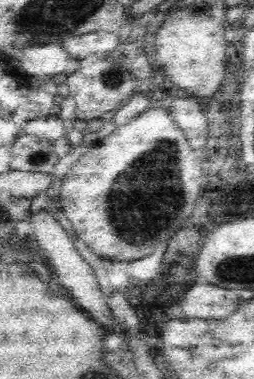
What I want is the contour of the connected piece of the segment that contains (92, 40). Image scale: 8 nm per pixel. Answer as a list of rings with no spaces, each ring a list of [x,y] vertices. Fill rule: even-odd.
[[[105,31],[70,36],[62,42],[69,58],[75,59],[83,59],[90,54],[105,57],[106,54],[114,52],[121,46],[118,44],[122,44],[119,43],[119,32],[109,33]]]

